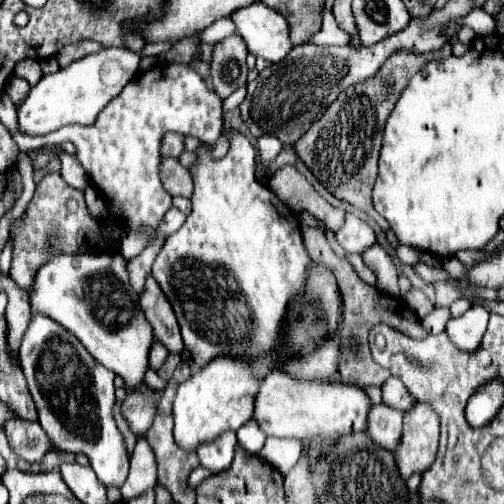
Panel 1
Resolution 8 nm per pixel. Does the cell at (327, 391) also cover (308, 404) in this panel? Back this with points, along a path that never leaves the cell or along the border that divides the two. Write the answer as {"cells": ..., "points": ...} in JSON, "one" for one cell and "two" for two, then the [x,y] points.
{"cells":"one","points":[[320,404]]}

